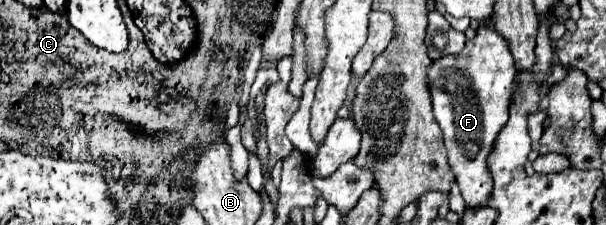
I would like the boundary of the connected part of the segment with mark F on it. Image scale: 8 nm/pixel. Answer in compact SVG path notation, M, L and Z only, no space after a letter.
M480 24L476 36L466 42L464 50L454 56L442 56L428 66L428 84L434 118L444 132L448 162L462 190L466 206L484 206L492 190L488 178L488 150L496 134L508 120L508 102L516 80L516 66L508 40L492 24Z

